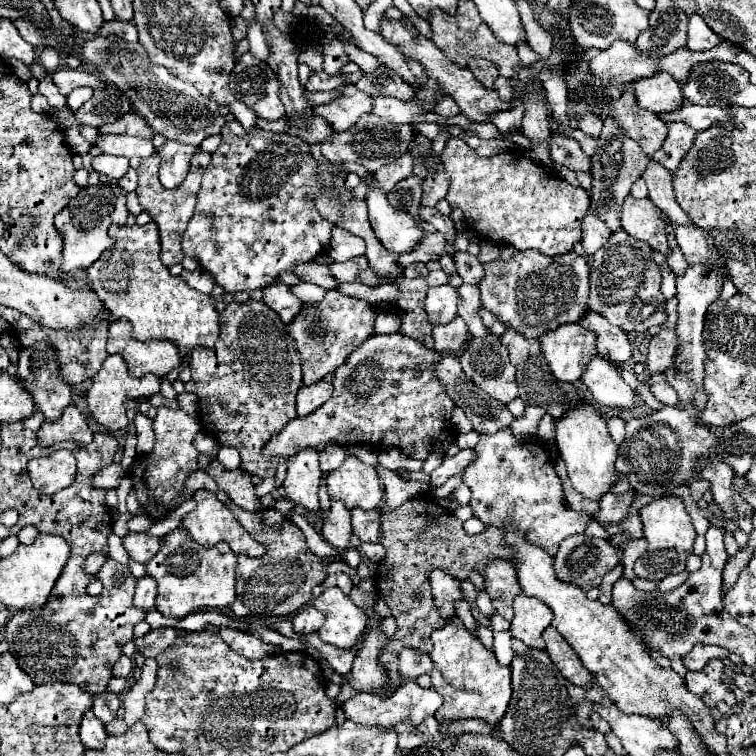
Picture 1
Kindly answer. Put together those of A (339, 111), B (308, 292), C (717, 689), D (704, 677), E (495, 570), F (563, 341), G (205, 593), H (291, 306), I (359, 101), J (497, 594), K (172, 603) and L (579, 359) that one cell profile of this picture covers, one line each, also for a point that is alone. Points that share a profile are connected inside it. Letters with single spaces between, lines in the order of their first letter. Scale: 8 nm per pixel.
A I
B
C D
E J
F L
G K
H

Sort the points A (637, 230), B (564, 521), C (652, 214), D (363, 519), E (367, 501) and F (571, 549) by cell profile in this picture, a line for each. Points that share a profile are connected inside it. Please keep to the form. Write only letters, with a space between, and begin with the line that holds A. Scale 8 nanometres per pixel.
A C
B
D
E
F

